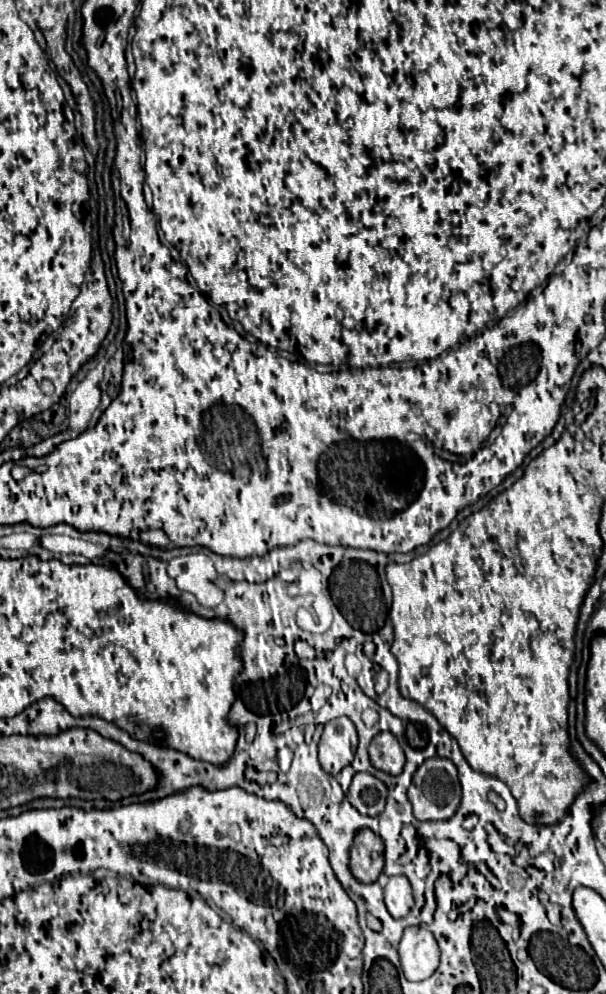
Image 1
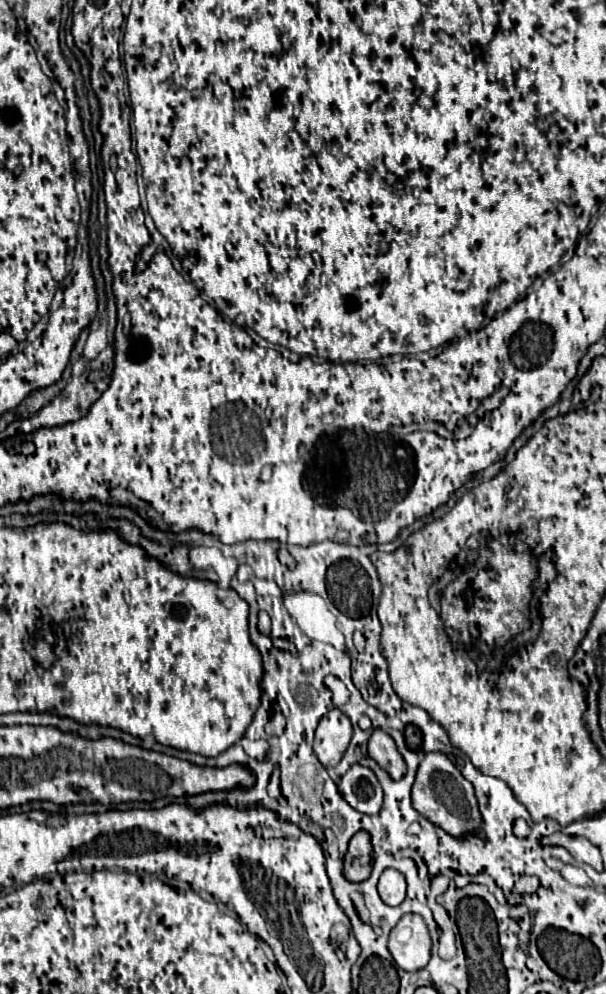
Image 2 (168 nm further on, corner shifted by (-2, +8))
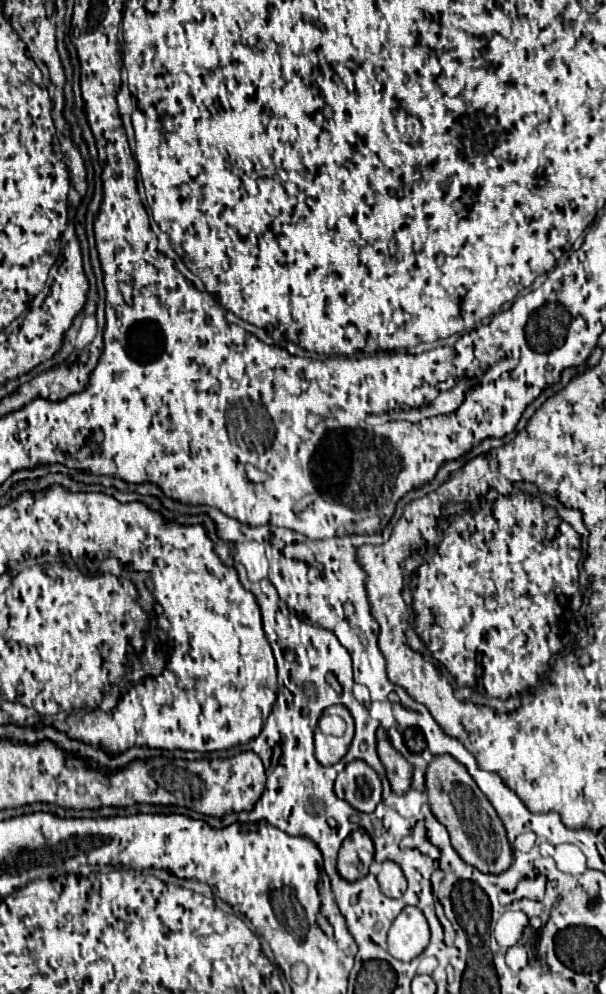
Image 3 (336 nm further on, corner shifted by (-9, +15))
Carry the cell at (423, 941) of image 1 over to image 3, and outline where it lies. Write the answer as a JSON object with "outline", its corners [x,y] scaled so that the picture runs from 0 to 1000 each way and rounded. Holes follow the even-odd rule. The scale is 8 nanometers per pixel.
{"outline":[[[668,911],[649,926],[639,940],[639,956],[649,964],[675,968],[688,964],[708,950],[708,932],[685,911]]]}

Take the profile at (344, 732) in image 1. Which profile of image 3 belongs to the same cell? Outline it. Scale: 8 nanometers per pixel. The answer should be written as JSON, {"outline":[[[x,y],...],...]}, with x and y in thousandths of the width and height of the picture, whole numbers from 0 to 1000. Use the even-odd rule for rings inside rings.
{"outline":[[[563,708],[543,710],[536,716],[563,720],[569,724],[569,728],[573,728],[573,734],[569,734],[569,738],[563,742],[556,742],[556,740],[536,740],[530,734],[520,734],[520,763],[533,771],[550,771],[576,755],[576,748],[583,744],[583,722],[579,722],[576,714],[569,710],[563,710]]]}

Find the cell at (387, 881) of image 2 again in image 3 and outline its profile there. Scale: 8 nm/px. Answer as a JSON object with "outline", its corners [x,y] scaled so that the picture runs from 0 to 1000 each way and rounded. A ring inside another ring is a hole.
{"outline":[[[642,865],[629,869],[629,877],[622,879],[622,887],[625,887],[629,897],[642,903],[662,903],[672,893],[672,885],[668,885],[662,873]]]}

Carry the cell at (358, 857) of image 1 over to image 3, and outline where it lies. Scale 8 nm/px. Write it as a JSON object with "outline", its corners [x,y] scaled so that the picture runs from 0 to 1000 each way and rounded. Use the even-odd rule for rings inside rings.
{"outline":[[[599,833],[583,835],[563,849],[556,861],[556,877],[566,885],[586,887],[609,877],[609,869],[616,867],[616,847]]]}

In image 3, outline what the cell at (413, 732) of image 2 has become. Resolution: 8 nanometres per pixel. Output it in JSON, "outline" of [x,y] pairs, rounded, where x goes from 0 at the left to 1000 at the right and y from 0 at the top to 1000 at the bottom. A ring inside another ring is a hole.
{"outline":[[[672,732],[665,736],[672,753],[683,758],[696,758],[703,754],[703,746],[698,738],[691,738],[685,732]]]}

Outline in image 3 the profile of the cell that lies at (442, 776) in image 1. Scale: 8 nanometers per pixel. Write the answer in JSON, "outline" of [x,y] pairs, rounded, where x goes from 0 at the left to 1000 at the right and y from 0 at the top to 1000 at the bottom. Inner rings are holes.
{"outline":[[[718,761],[701,779],[705,801],[718,823],[738,833],[744,841],[744,851],[757,863],[790,877],[827,879],[847,867],[847,855],[837,845],[833,831],[827,829],[817,813],[807,809],[800,799],[787,793],[764,769],[754,769],[744,761]]]}

